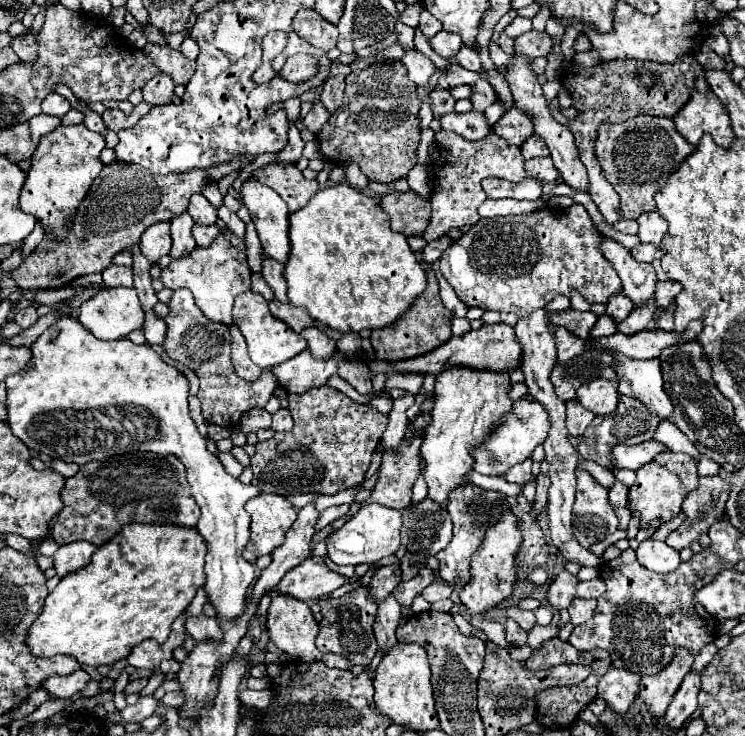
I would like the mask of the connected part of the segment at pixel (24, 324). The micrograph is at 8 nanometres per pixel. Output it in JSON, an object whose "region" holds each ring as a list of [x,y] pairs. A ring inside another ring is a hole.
{"region":[[[26,307],[26,309],[20,309],[18,313],[16,313],[16,323],[22,327],[22,329],[28,329],[30,325],[34,325],[36,323],[36,319],[38,319],[38,313],[36,313],[36,307]]]}

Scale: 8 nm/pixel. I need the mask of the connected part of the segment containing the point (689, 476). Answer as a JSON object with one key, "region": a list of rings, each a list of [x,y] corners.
{"region":[[[666,451],[662,453],[662,457],[656,457],[652,465],[638,469],[636,483],[630,487],[628,495],[632,511],[636,511],[642,517],[640,527],[648,527],[648,523],[654,519],[662,519],[662,523],[666,523],[668,519],[678,515],[682,501],[696,487],[698,487],[698,461],[686,453]]]}

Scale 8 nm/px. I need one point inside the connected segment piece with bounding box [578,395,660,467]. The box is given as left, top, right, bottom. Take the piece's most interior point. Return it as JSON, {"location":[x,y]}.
{"location":[632,422]}

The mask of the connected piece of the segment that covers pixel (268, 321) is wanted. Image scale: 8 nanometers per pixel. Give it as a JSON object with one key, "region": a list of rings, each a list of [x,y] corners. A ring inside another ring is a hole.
{"region":[[[256,291],[242,293],[234,299],[234,323],[240,327],[240,331],[246,339],[250,359],[262,369],[280,365],[306,349],[306,339],[302,339],[296,331],[292,331],[284,321],[270,315],[268,301]]]}

